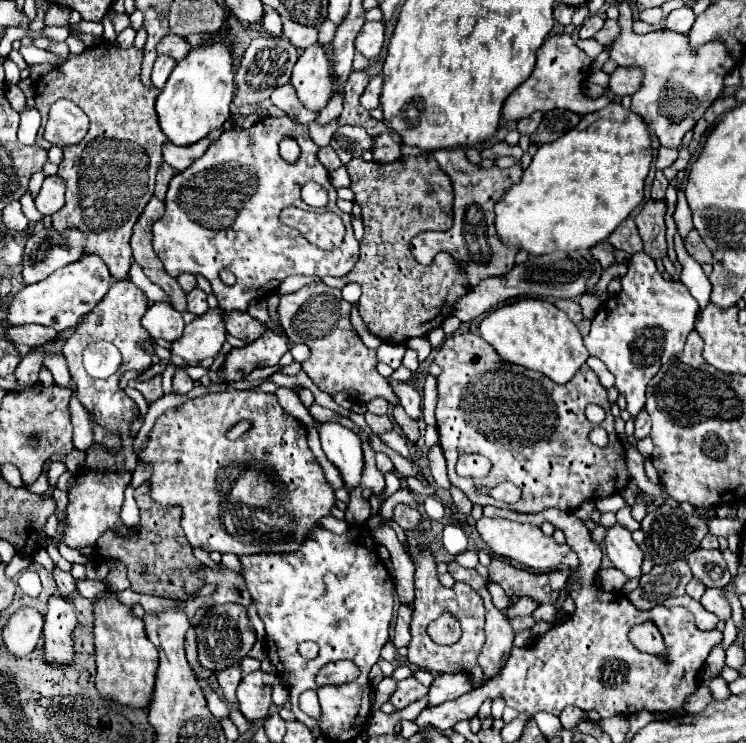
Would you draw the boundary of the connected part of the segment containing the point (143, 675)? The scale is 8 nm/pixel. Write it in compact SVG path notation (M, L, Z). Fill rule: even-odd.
M105 592L95 602L95 660L97 676L95 688L105 700L113 700L127 708L149 708L153 700L153 684L157 676L157 648L149 642L143 620L131 614L113 592Z

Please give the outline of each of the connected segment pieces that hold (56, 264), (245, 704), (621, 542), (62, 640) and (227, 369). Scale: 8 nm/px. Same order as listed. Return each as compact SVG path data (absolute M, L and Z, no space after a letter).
M51 226L29 236L23 254L25 284L39 282L55 270L67 266L69 262L79 260L79 256L83 256L83 248L85 232L77 232L75 228L65 228L65 232L57 232Z
M257 670L243 676L243 680L239 682L237 702L239 702L239 710L249 722L267 718L271 706L271 688L275 680L277 674Z
M615 524L609 528L603 544L607 546L607 556L613 562L617 570L621 570L629 580L641 578L641 564L643 564L643 552L633 542L631 532Z
M51 596L43 626L43 656L51 666L69 666L75 658L73 630L77 626L73 604Z
M265 328L265 336L257 338L245 348L233 348L227 354L223 366L223 378L229 382L237 382L241 380L241 372L249 374L253 368L279 364L285 352L289 352L289 338L285 336L285 330Z

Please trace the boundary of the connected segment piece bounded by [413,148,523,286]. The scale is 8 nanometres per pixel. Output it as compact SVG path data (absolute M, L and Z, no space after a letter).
M463 148L437 150L437 152L433 152L433 158L439 162L443 172L453 180L455 222L453 222L453 228L447 232L423 232L423 234L415 236L413 238L413 256L421 264L431 264L437 252L449 252L459 262L459 266L469 274L471 286L477 286L477 284L481 284L481 280L487 280L493 276L505 276L513 268L515 256L519 250L505 248L499 242L499 238L495 234L495 226L493 226L493 220L495 220L493 206L509 186L513 186L521 180L523 166L515 164L515 166L503 168L503 170L497 166L481 168L467 160Z

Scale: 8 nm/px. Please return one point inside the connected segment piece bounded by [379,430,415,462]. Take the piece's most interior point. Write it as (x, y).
(394, 439)

